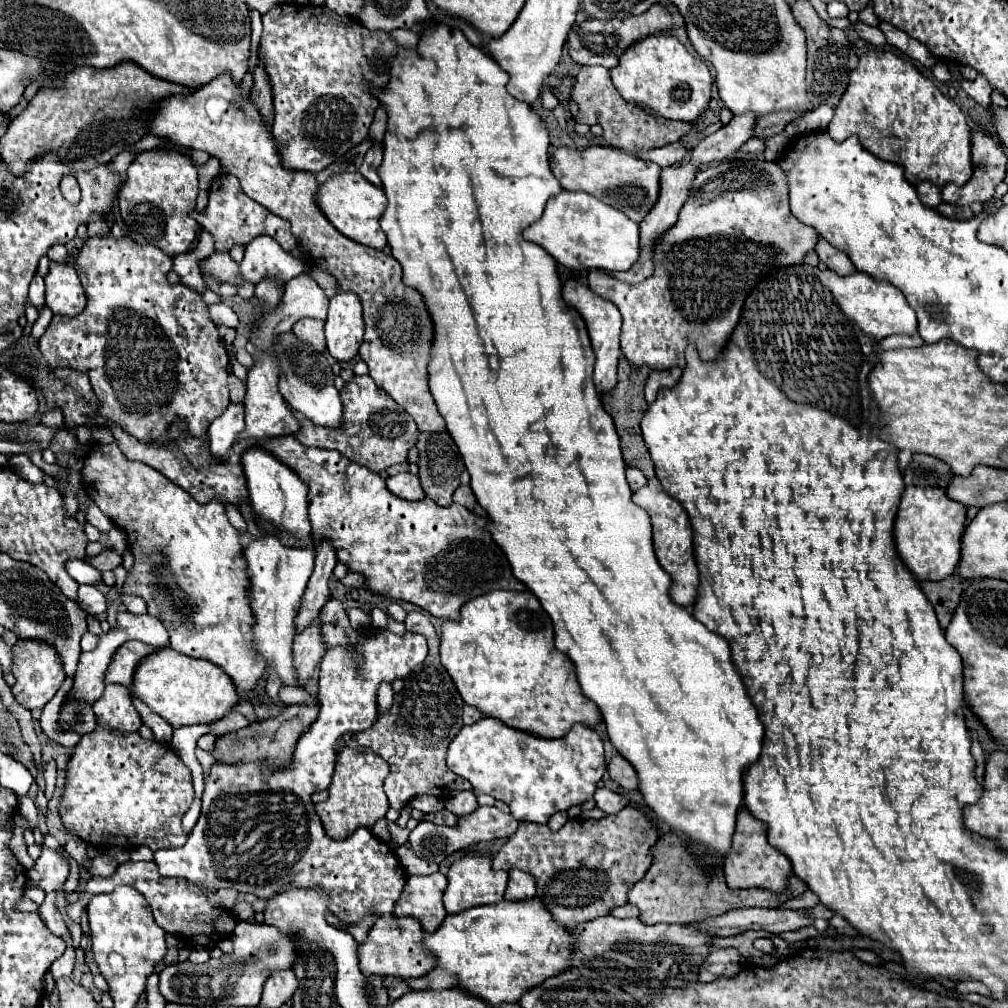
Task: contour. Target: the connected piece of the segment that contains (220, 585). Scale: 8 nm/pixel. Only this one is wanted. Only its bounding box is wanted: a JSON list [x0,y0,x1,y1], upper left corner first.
[83,441,265,697]

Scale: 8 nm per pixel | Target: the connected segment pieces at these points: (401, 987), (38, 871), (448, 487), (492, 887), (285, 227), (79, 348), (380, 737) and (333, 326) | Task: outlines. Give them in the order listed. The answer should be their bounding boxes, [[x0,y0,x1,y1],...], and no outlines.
[[383,977,411,1003],[27,847,69,893],[419,433,465,505],[443,857,507,915],[191,173,297,253],[39,235,229,445],[343,613,471,811],[325,293,363,361]]

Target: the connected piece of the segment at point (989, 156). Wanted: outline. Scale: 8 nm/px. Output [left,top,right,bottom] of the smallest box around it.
[943,129,1007,205]

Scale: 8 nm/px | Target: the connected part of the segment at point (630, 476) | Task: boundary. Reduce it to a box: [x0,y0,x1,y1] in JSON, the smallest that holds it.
[627,467,647,489]

